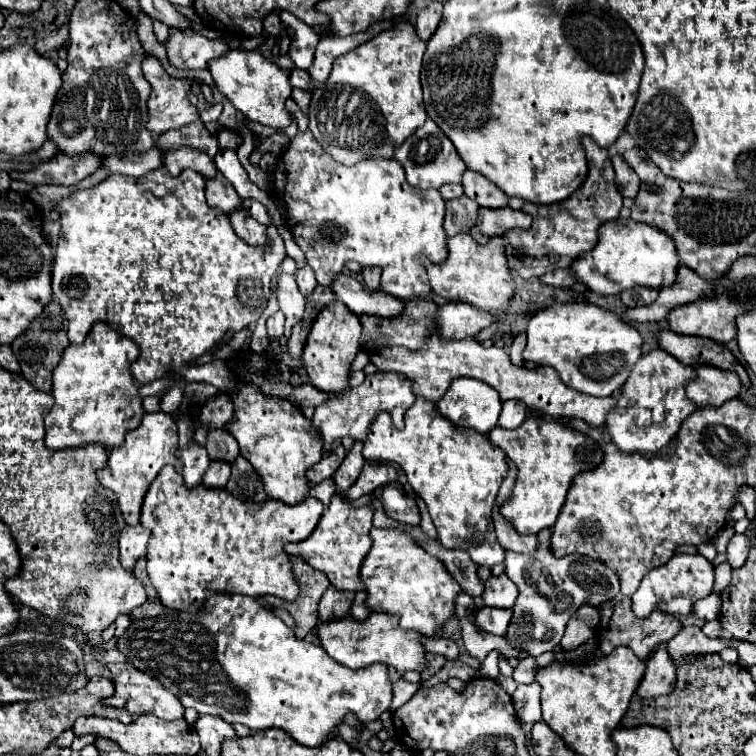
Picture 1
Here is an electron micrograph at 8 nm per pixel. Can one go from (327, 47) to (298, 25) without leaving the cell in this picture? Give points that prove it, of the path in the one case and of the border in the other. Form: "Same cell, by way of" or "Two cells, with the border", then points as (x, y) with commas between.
Two cells, with the border (308, 71), (310, 69), (310, 66), (312, 66), (313, 64), (316, 46), (320, 41), (321, 35)

